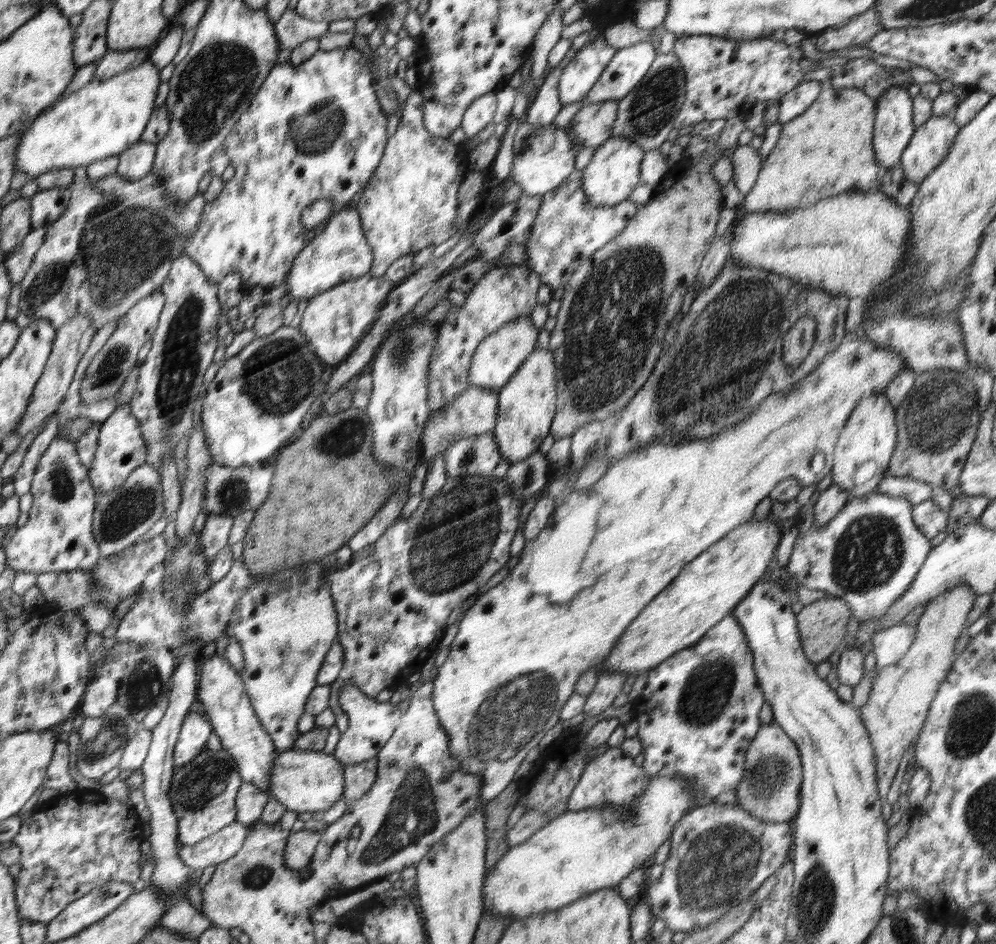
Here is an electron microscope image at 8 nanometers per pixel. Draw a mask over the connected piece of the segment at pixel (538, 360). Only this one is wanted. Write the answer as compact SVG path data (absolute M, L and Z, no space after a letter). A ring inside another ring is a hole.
M537 346L514 376L498 390L498 418L493 437L504 460L512 463L526 460L539 450L542 440L548 436L556 414L555 372L554 357L549 347Z

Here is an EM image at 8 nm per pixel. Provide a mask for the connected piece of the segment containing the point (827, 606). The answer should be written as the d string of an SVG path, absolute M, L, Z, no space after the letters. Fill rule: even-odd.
M829 596L816 600L804 606L797 615L798 634L802 651L806 658L815 665L828 660L829 656L844 645L848 621L851 619L851 609L842 599Z

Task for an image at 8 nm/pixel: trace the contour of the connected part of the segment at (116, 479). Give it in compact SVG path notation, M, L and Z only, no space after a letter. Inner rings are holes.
M129 404L117 406L116 410L100 425L100 444L93 465L89 469L96 493L109 493L122 486L137 466L148 460L148 444L142 434L140 420L132 413Z

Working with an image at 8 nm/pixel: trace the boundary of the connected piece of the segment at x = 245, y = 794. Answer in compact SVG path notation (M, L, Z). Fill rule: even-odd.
M243 784L236 800L237 821L246 826L252 825L261 818L263 808L269 799L270 796L268 796L267 792L256 785Z

